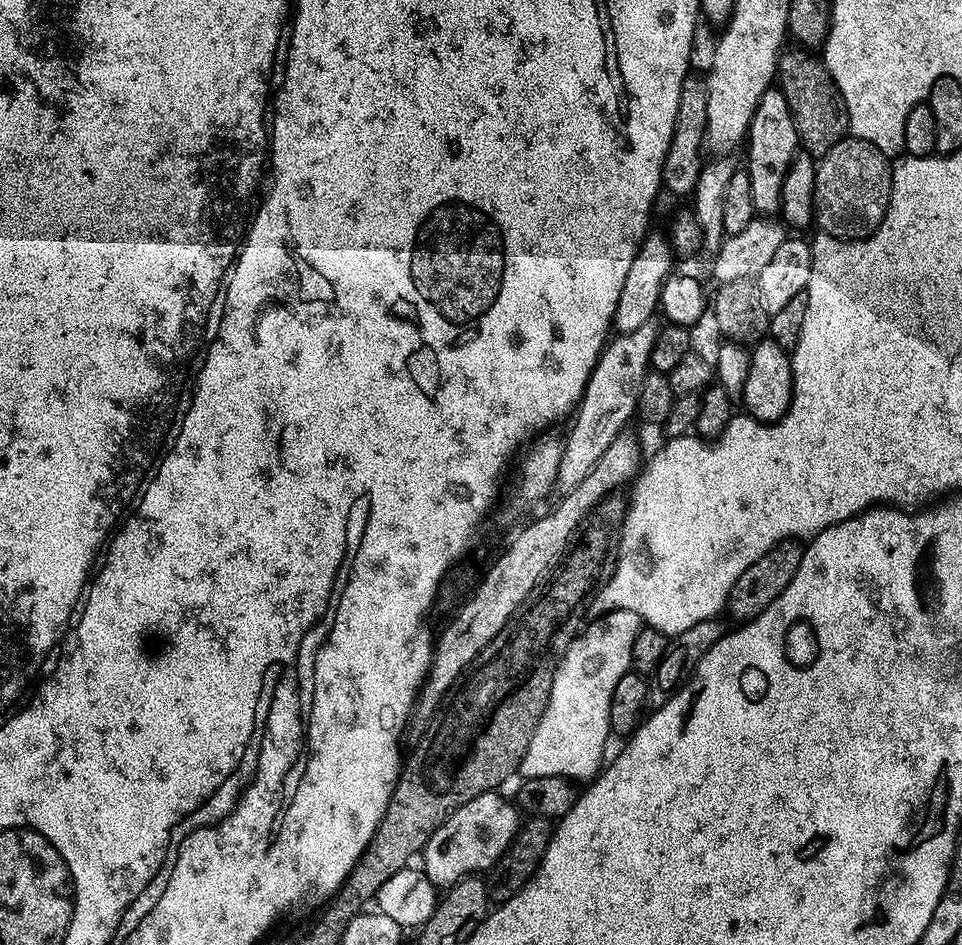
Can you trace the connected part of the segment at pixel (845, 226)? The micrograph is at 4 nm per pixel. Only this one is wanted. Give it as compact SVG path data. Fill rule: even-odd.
M851 134L844 137L834 146L830 146L830 150L826 150L824 156L816 160L816 177L814 178L814 210L812 211L814 217L815 227L820 227L819 231L825 236L833 236L839 240L853 241L866 240L875 232L876 228L884 220L884 215L888 209L888 200L892 196L892 170L893 165L890 163L889 157L882 154L882 150L878 150L874 146L870 146L870 142L860 140Z

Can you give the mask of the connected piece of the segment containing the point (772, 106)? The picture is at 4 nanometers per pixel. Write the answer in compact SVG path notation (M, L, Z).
M779 87L768 88L762 94L752 115L752 121L748 123L747 144L746 171L750 178L750 198L761 217L775 217L780 211L782 202L782 178L786 178L786 170L790 170L790 162L801 147L798 130L794 126L794 118L790 114L790 106Z

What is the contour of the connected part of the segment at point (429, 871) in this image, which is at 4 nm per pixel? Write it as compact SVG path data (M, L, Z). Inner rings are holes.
M496 790L483 792L470 802L458 806L424 843L422 869L437 889L447 890L473 874L487 873L512 845L513 838L520 831L522 816L515 803L500 794Z

